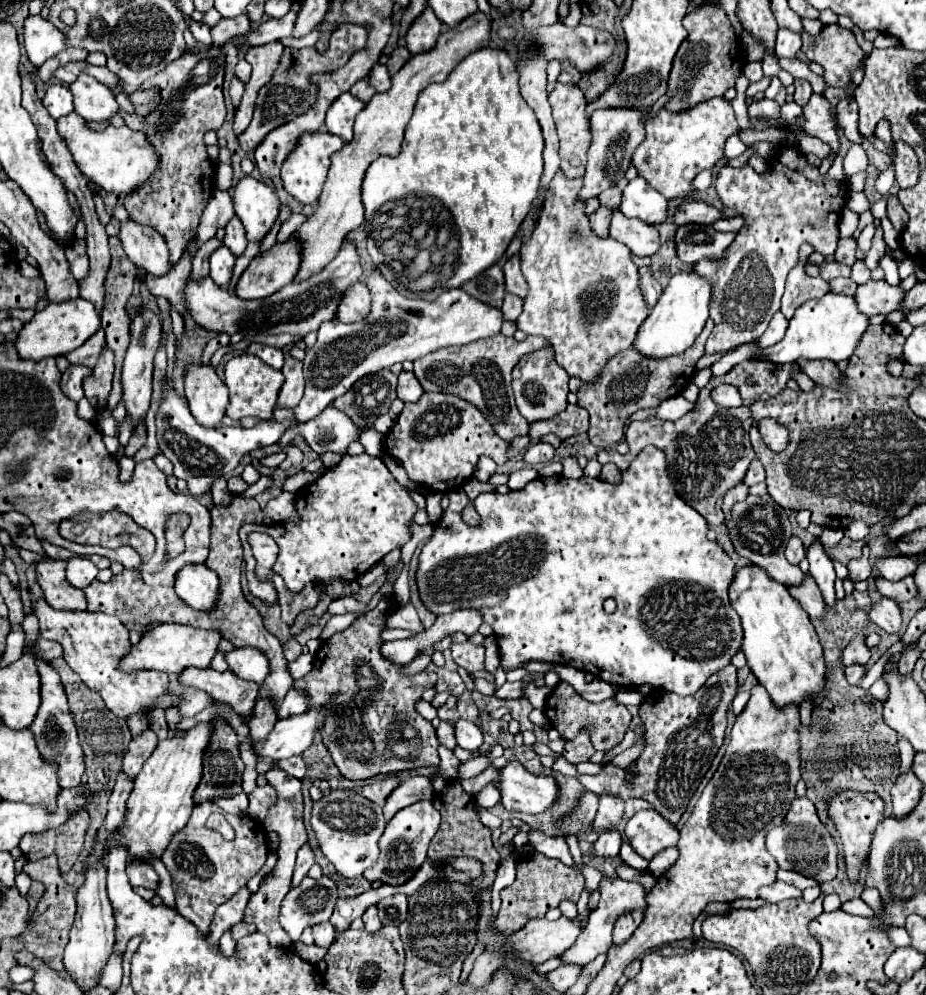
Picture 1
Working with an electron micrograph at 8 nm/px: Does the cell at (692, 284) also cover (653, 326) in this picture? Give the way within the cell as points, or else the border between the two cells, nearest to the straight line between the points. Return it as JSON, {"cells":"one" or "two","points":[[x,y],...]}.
{"cells":"one","points":[[680,315]]}

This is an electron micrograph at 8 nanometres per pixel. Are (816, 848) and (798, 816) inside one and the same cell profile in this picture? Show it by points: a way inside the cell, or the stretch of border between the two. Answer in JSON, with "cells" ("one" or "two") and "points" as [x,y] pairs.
{"cells":"one","points":[[808,832]]}

